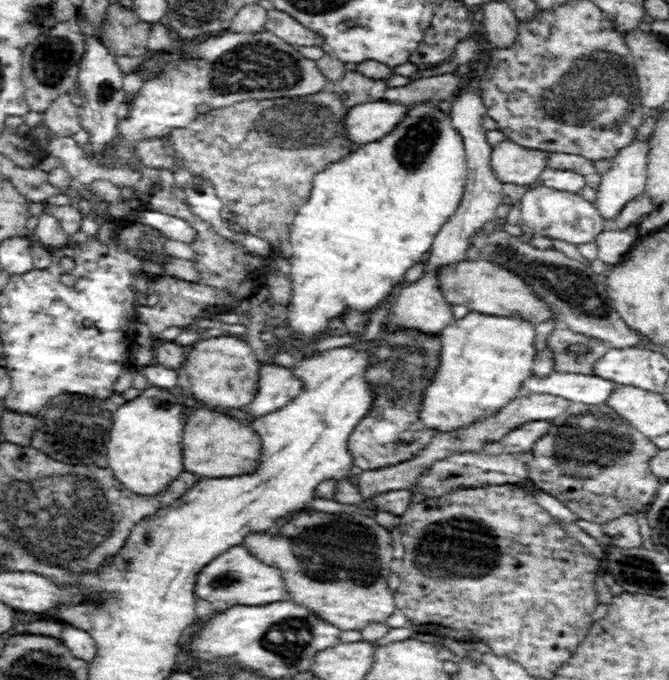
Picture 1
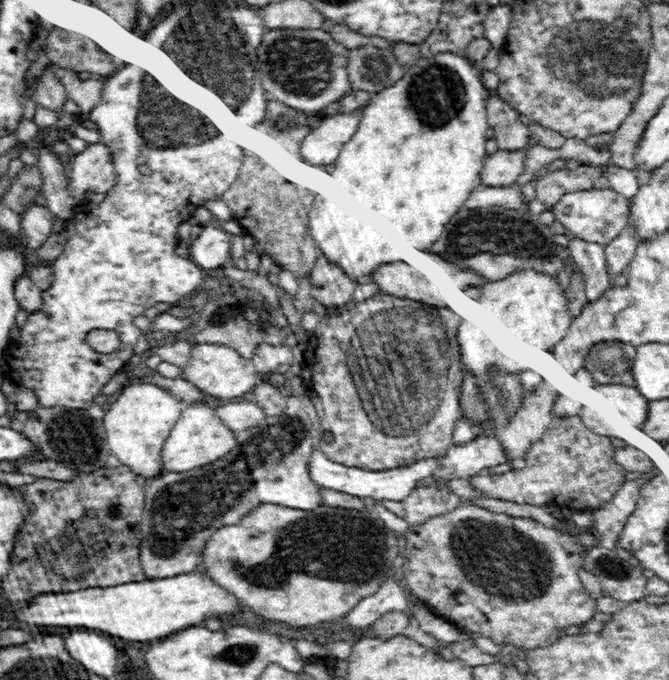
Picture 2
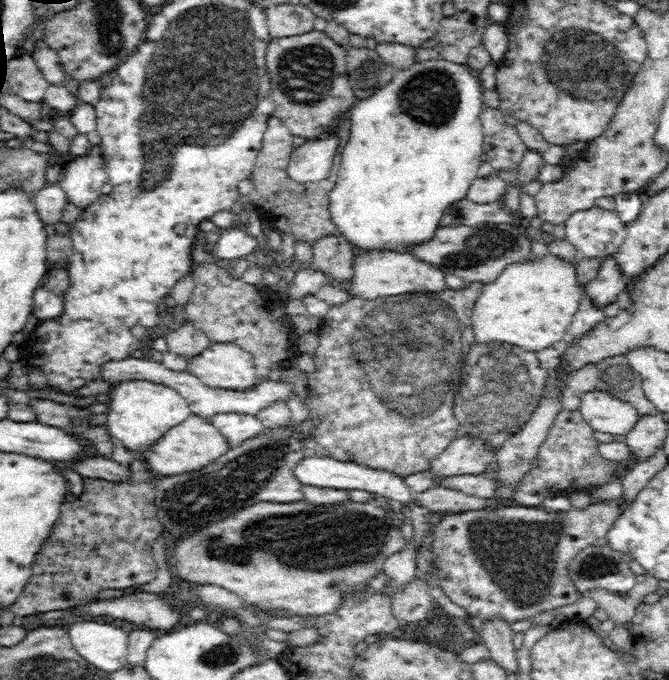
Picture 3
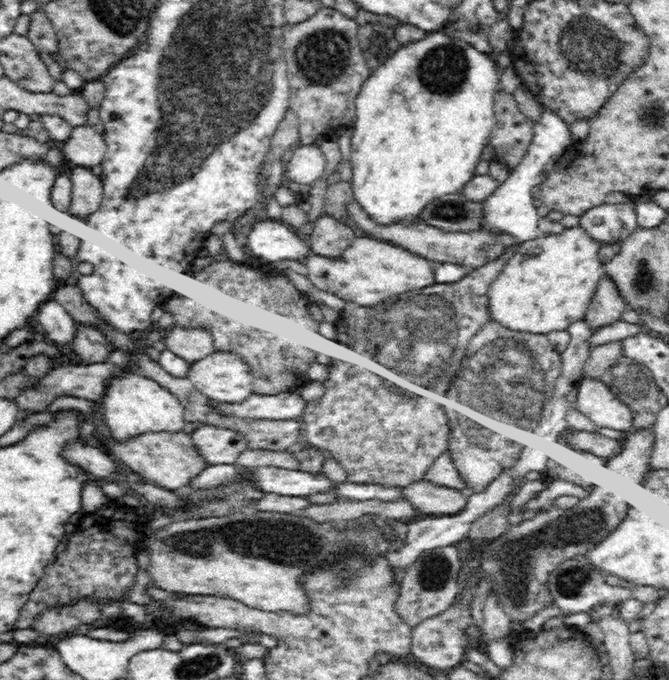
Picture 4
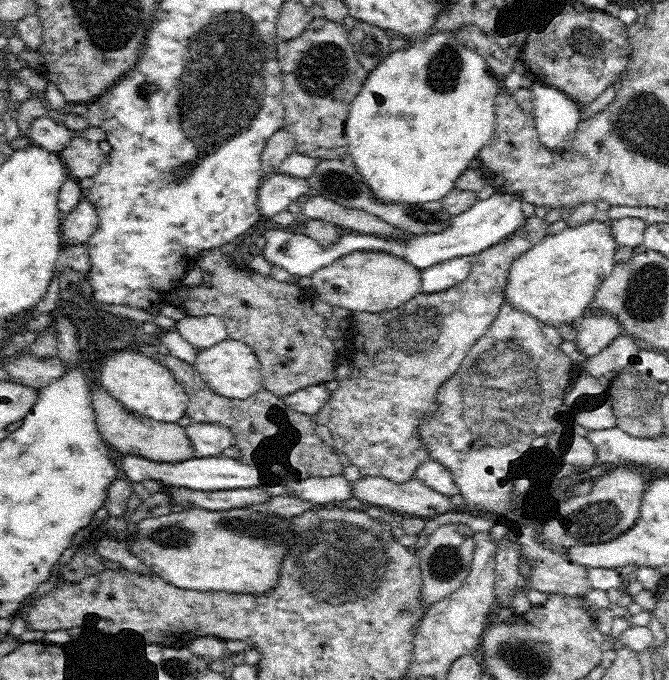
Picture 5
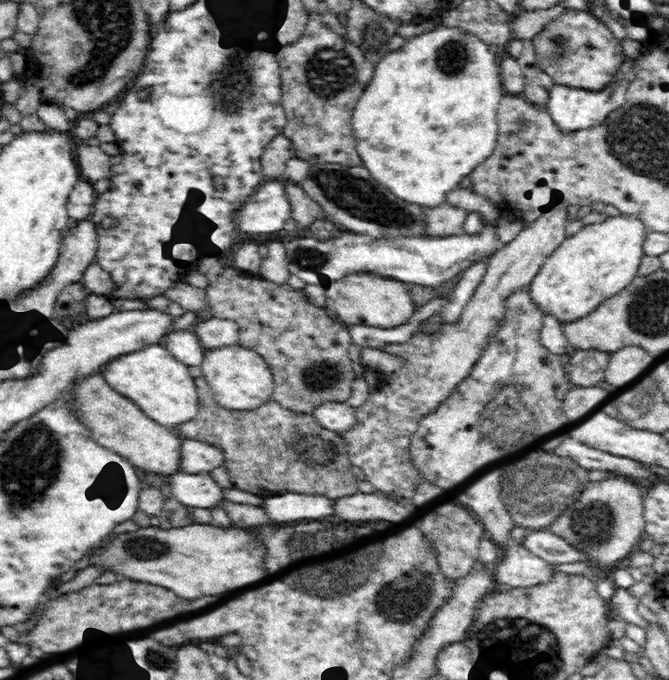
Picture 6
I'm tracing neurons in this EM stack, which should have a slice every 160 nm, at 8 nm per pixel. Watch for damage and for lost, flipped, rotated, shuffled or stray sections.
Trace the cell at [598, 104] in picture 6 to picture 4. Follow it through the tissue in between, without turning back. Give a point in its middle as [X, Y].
[512, 208]

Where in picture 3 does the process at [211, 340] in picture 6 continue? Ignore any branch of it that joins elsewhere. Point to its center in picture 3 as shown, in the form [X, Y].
[188, 341]

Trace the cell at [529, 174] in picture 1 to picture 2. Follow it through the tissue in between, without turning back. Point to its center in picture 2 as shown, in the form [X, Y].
[503, 169]

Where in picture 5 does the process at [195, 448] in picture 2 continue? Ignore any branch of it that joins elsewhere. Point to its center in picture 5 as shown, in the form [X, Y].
[132, 434]

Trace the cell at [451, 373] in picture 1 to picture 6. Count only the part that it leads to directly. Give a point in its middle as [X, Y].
[598, 263]

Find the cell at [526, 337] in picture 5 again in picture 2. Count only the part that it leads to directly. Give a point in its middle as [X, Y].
[491, 400]

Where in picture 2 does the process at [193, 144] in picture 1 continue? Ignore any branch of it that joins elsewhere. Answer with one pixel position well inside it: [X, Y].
[273, 205]

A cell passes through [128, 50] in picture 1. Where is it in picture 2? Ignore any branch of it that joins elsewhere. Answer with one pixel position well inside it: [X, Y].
[121, 6]

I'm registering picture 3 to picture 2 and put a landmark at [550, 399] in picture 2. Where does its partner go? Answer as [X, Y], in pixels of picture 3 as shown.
[555, 392]

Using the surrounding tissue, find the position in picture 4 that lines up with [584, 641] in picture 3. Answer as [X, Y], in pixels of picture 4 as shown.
[578, 652]

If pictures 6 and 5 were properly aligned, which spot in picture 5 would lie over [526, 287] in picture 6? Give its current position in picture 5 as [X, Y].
[519, 274]

